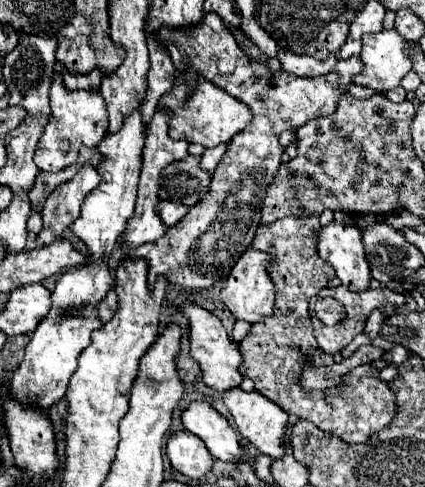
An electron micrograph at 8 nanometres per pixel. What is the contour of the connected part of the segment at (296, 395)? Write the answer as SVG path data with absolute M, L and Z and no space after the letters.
M282 218L268 226L258 226L250 248L262 248L274 256L268 274L276 286L276 306L272 318L256 322L248 336L240 341L239 349L244 356L240 372L254 382L256 392L274 400L284 412L308 420L320 430L340 436L348 444L364 444L372 434L390 426L396 416L394 392L390 392L388 382L380 380L378 368L358 366L342 376L340 384L328 390L308 392L298 384L304 366L332 364L332 356L322 352L312 336L308 308L308 300L336 276L334 268L318 256L318 230L318 218Z

